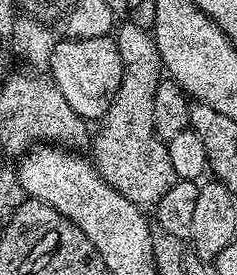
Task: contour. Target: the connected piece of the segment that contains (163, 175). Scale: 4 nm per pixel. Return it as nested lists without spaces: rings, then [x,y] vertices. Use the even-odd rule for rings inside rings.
[[[120,23],[113,39],[121,54],[121,86],[98,125],[93,160],[104,182],[113,186],[117,194],[134,204],[153,206],[177,179],[166,143],[159,139],[153,126],[153,94],[157,94],[159,81],[165,76],[161,54],[154,35],[139,26]]]

